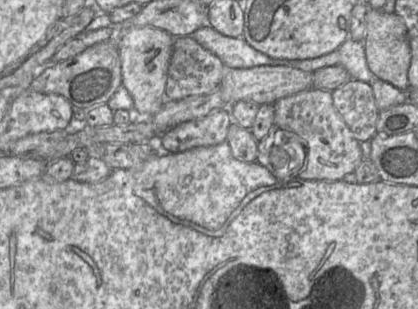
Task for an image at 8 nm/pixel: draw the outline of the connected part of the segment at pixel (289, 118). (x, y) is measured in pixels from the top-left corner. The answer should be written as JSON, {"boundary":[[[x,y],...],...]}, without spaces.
{"boundary":[[[310,88],[277,100],[274,105],[274,125],[296,133],[305,141],[307,158],[305,167],[298,174],[302,180],[340,181],[346,174],[354,173],[362,161],[360,142],[354,138],[349,127],[333,104],[332,91]]]}

